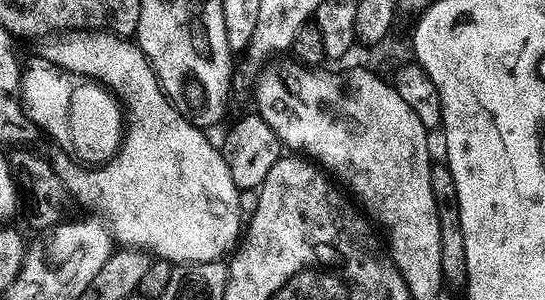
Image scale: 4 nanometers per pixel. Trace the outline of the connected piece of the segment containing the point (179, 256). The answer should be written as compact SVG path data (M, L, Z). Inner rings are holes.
M105 40L105 72L101 72L101 76L109 76L109 72L113 72L113 87L109 91L116 95L124 113L120 149L100 166L86 166L63 151L54 151L51 163L62 189L89 208L101 208L100 215L107 221L107 228L118 245L148 250L154 257L168 260L174 266L228 257L243 232L242 193L231 178L231 170L227 170L220 147L212 144L194 121L174 108L136 43L127 40L124 44L113 44L113 40Z

